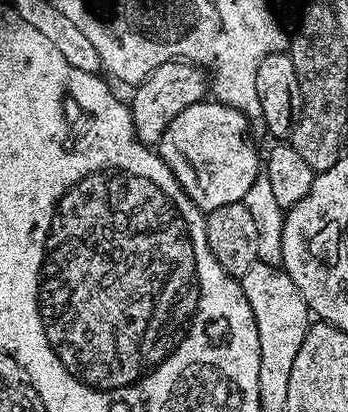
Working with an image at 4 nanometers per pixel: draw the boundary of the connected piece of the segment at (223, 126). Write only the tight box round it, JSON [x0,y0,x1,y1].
[157,98,261,214]

